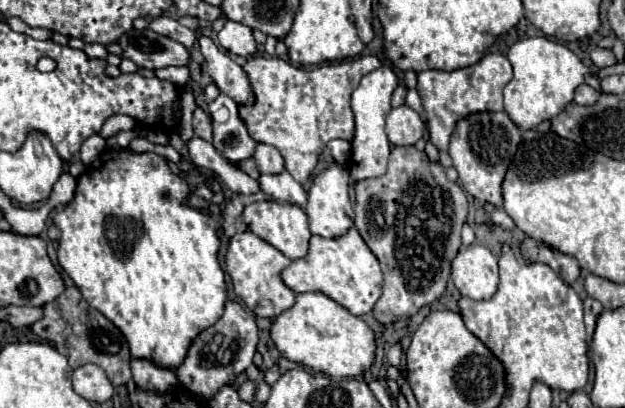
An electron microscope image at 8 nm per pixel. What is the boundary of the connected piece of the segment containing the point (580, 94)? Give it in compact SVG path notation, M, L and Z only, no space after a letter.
M581 83L577 89L575 89L575 103L579 105L593 105L597 99L599 99L599 91L589 87L587 83Z

